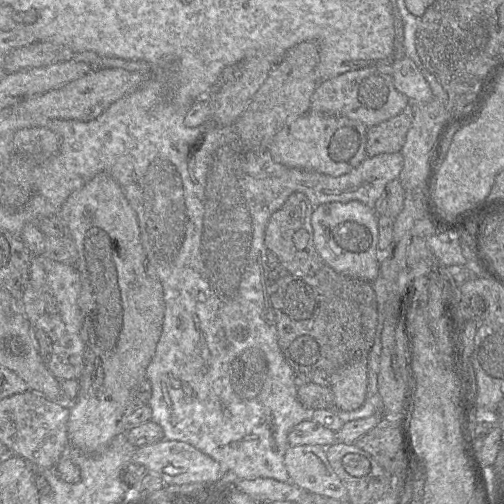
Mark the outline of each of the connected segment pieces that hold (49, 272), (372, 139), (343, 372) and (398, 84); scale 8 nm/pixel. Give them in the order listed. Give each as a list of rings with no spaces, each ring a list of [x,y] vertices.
[[[42,254],[34,255],[29,280],[20,295],[20,307],[32,329],[41,329],[50,338],[52,351],[46,366],[59,381],[78,380],[84,368],[82,314],[78,305],[80,291],[81,281],[76,266],[52,260]]]
[[[402,112],[384,122],[368,128],[366,155],[400,152],[411,127],[409,112]]]
[[[358,360],[335,372],[330,372],[329,387],[334,406],[344,411],[358,409],[365,401],[368,387],[366,360]]]
[[[405,56],[394,62],[392,77],[395,88],[411,102],[426,102],[434,98],[429,84],[410,58]]]

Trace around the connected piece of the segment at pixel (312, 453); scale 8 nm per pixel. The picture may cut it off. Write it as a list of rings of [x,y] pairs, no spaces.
[[[318,445],[290,447],[284,457],[290,482],[311,493],[347,500],[347,490],[332,469],[326,448]]]

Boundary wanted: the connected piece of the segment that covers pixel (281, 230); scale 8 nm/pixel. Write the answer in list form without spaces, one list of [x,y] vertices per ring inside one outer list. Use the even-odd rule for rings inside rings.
[[[302,193],[291,194],[280,209],[275,211],[265,228],[264,245],[273,252],[289,273],[294,275],[314,275],[324,262],[313,241],[311,215],[314,207]]]

